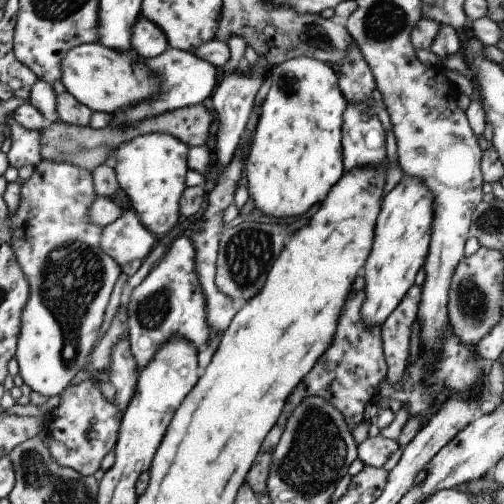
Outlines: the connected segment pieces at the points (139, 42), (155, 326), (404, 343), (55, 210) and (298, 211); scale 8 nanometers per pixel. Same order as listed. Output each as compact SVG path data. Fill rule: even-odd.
M140 16L132 31L131 47L140 57L147 59L160 56L169 44L161 28Z
M189 238L177 239L164 256L158 260L142 283L135 288L127 305L128 340L131 344L132 354L137 360L141 371L152 360L154 353L173 336L186 337L198 350L204 349L214 332L207 326L205 311L205 296L199 286L195 271L195 251Z
M414 284L381 326L386 378L391 385L395 385L407 369L412 324L417 320L420 301L421 286Z
M42 159L34 165L33 174L24 180L18 208L11 220L11 243L18 264L29 284L29 297L21 314L15 358L23 382L42 396L64 392L85 363L98 338L110 294L121 272L121 266L102 249L103 227L93 223L89 208L98 198L93 174L68 161Z
M296 57L271 67L272 78L268 96L261 104L247 161L245 162L249 198L254 202L254 213L262 212L274 218L294 218L306 214L316 203L321 203L330 189L345 173L342 150L342 114L348 104L339 87L335 68L310 57Z

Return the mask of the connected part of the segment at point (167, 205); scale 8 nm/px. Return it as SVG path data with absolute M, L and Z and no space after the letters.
M150 133L122 143L113 157L113 167L120 188L129 199L140 222L157 238L166 235L178 222L179 202L186 190L188 174L186 146L175 136Z

